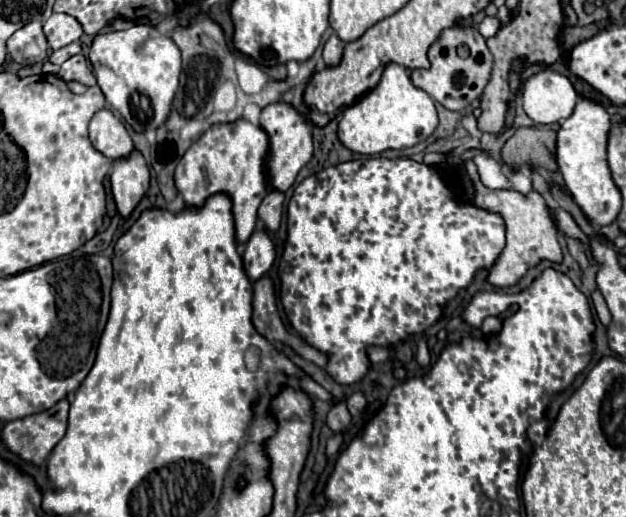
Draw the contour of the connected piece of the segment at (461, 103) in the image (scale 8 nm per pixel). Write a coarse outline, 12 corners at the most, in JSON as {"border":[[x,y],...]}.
{"border":[[449,27],[411,81],[449,111],[481,97],[493,55],[475,27]]}

